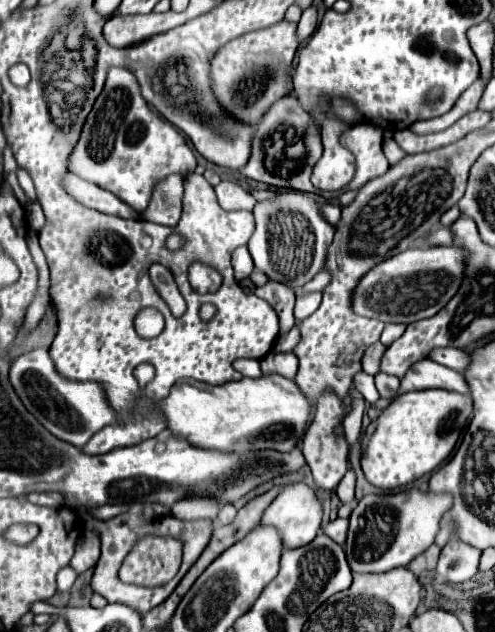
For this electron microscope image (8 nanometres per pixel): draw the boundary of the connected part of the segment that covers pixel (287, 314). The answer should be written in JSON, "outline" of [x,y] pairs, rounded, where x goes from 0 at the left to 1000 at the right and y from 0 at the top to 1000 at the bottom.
{"outline":[[[543,445],[539,451],[531,451],[527,457],[515,457],[515,467],[535,473],[560,495],[564,502],[564,517],[568,527],[580,527],[592,514],[596,514],[596,502],[592,502],[592,486],[596,486],[596,464],[572,451],[572,448],[556,448]]]}

